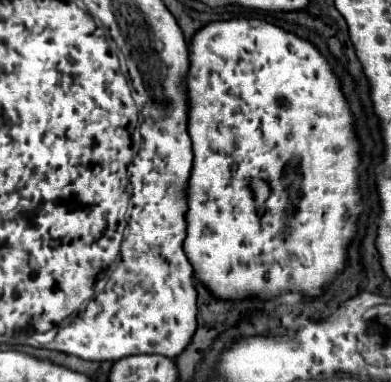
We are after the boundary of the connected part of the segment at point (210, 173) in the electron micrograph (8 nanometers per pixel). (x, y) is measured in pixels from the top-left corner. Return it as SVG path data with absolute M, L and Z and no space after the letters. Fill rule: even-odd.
M231 19L219 21L203 27L191 41L191 67L189 67L189 135L193 141L193 171L189 179L189 209L187 209L187 239L183 243L185 253L195 269L195 277L201 279L213 295L221 299L243 299L257 295L266 303L266 309L277 303L283 293L309 293L319 295L323 285L333 281L335 273L345 265L345 249L355 235L355 217L359 213L359 193L357 193L357 175L355 169L359 165L359 141L353 133L353 117L349 111L349 103L343 99L339 81L333 75L331 65L321 53L307 43L305 39L295 37L293 33L283 31L261 19ZM253 181L265 181L271 187L271 195L263 201L257 201Z

